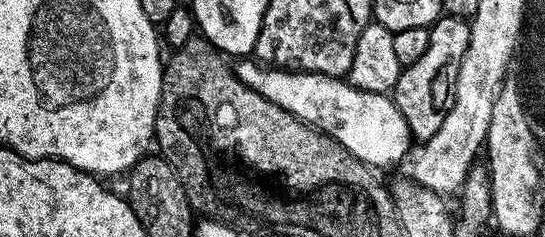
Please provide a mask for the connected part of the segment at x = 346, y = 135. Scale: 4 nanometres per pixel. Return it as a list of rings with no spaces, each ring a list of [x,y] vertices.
[[[251,56],[236,62],[239,63],[234,63],[233,69],[235,75],[241,80],[241,84],[245,84],[249,88],[253,88],[253,92],[265,96],[265,100],[273,100],[273,104],[285,108],[285,112],[297,116],[303,122],[314,126],[316,130],[322,130],[340,148],[344,151],[348,150],[346,153],[350,157],[361,160],[366,166],[370,166],[376,171],[382,172],[382,170],[389,169],[390,166],[397,165],[406,156],[407,149],[413,146],[411,130],[405,124],[405,116],[401,116],[401,112],[395,107],[394,97],[358,90],[343,78],[331,78],[327,74],[305,74],[298,70],[281,70],[265,66]]]

